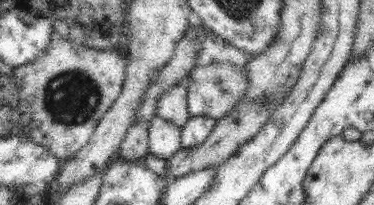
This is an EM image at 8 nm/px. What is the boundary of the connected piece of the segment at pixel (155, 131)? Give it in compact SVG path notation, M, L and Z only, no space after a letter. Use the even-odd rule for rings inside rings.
M157 115L148 123L148 140L148 151L165 160L182 148L180 127Z

